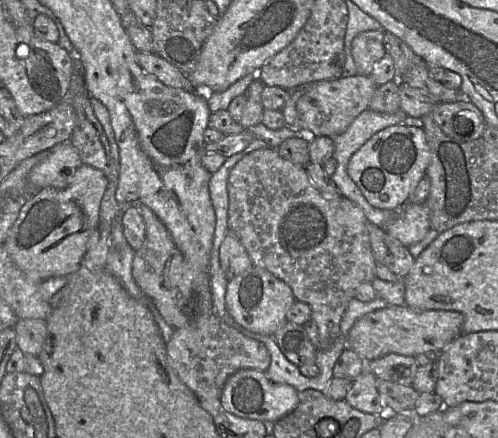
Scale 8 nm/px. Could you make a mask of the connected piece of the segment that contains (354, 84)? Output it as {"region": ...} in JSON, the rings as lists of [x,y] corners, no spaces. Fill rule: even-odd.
{"region":[[[345,76],[335,80],[322,80],[297,89],[296,108],[302,130],[310,131],[315,137],[335,136],[344,132],[363,111],[377,89],[370,76]]]}

